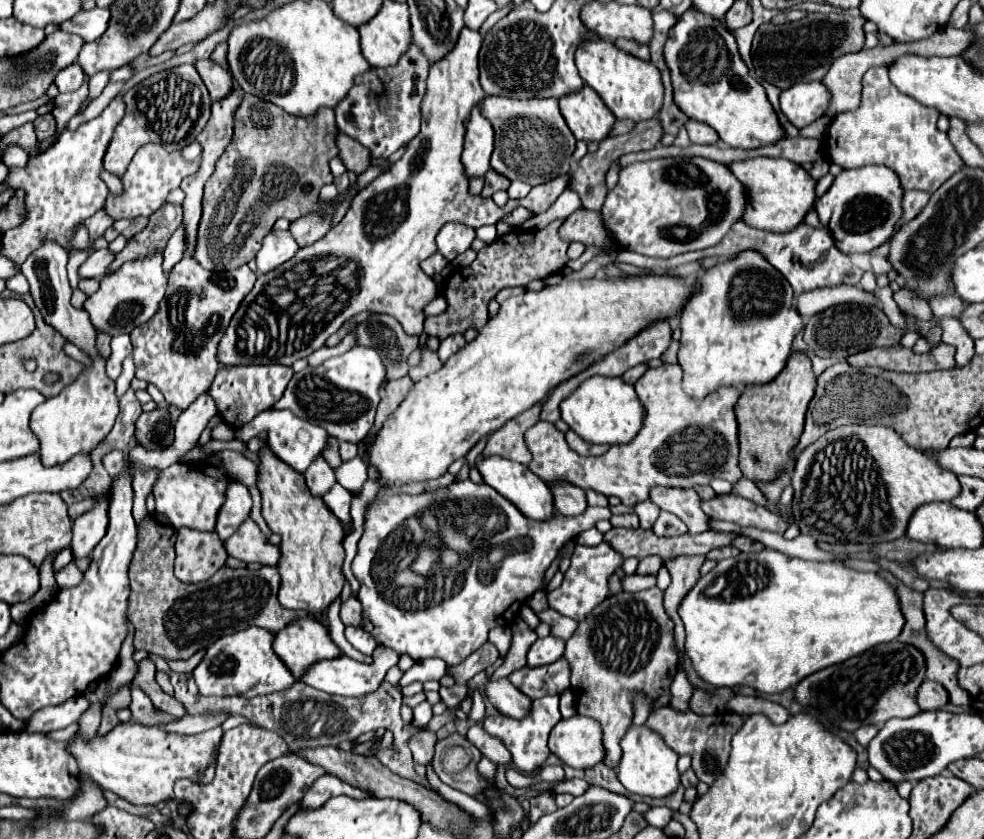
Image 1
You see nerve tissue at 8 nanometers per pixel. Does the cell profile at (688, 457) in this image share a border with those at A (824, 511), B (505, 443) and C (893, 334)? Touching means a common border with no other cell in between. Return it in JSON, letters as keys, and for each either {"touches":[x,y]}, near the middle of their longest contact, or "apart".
{"A":"apart","B":{"touches":[526,442]},"C":"apart"}

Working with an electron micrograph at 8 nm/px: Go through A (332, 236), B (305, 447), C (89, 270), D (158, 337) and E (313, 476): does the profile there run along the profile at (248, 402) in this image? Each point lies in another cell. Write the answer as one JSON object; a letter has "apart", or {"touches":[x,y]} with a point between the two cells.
{"A":{"touches":[256,364]},"B":{"touches":[253,418]},"C":"apart","D":{"touches":[213,379]},"E":"apart"}

